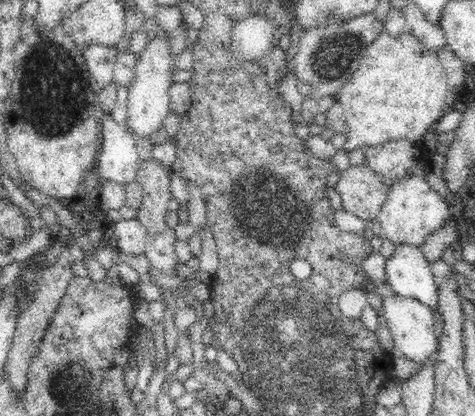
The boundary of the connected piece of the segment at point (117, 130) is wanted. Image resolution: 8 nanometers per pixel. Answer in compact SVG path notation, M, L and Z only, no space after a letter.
M104 113L101 119L103 143L95 167L99 181L130 184L135 181L140 161L134 137L118 126L110 113Z

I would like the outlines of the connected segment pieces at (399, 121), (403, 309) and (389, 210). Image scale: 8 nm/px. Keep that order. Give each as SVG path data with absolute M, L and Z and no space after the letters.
M385 30L366 47L366 56L358 70L350 75L334 98L342 103L348 135L342 151L351 152L362 147L381 148L385 142L409 140L420 143L421 138L431 132L444 115L448 79L438 55L408 30L400 36L390 36Z
M394 295L383 299L382 312L382 317L387 322L399 355L422 366L427 359L437 354L439 338L435 330L435 316L429 306L422 304L419 300Z
M407 176L393 182L387 198L376 215L375 220L380 223L383 236L392 240L395 245L411 244L419 247L425 240L451 218L449 204L426 180L419 176Z

